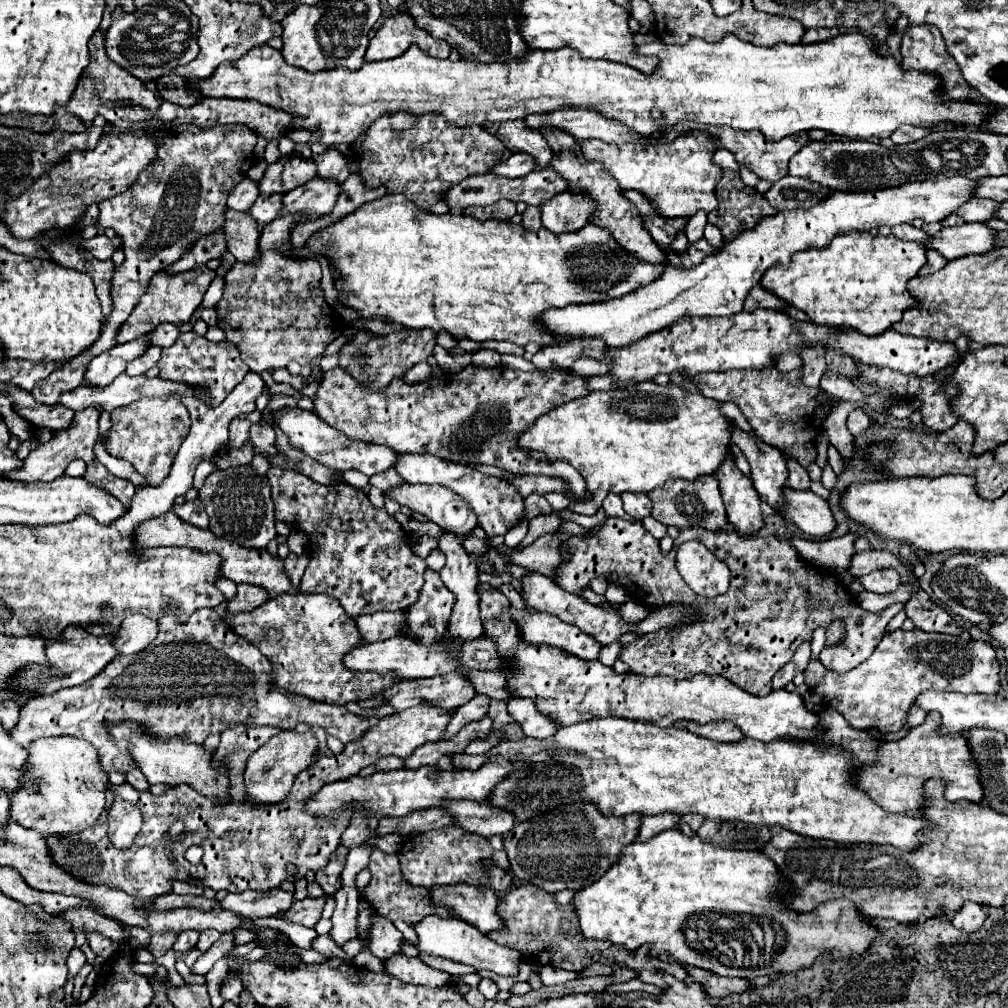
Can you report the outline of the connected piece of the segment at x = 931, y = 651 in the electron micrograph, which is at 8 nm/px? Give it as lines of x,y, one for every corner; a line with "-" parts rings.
896,630
886,634
882,642
876,646
874,654
858,664
854,670
838,674
828,668
820,660
810,660
808,668
804,670
806,686
814,692
822,694
832,708
836,708
852,728
868,728
876,726
880,732
898,732
906,726
908,712
916,702
916,696
924,690
946,690
946,692
960,692
960,694
998,694
1000,690
1000,662
996,656
996,648
988,642
976,642
962,636
940,636
940,634
926,634
926,632
904,632

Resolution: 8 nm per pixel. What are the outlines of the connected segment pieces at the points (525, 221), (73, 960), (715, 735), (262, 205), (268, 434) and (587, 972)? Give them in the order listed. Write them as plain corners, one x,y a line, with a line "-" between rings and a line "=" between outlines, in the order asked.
526,208
522,214
522,226
526,230
540,230
542,228
542,220
540,220
540,208
=
74,948
74,950
72,950
72,956
68,958
68,970
70,970
70,978
78,976
80,968
84,966
84,962
86,962
86,956
84,956
84,952
82,952
80,948
=
718,720
718,722
712,722
712,724
704,724
704,726
686,724
686,728
704,736
704,738
716,740
716,742
736,742
736,740
744,738
740,728
734,726
732,722
726,722
726,720
=
258,196
256,202
252,204
252,208
248,210
248,214
254,218
256,224
266,226
268,222
272,222
276,218
276,212
280,210
280,196
=
260,420
256,424
252,424
252,430
250,430
250,440
254,444
254,452
256,454
262,454
262,456
268,456
272,452
276,452
276,434
274,434
274,428
272,424
=
590,964
582,972
578,972
580,978
588,978
588,976
610,976
610,974
612,974
612,966
608,966
608,964

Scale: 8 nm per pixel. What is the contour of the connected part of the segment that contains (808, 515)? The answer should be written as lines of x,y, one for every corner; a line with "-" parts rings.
786,488
784,496
786,506
780,514
788,522
794,522
808,536
826,538
836,528
836,520
828,502
824,502
814,492
796,492

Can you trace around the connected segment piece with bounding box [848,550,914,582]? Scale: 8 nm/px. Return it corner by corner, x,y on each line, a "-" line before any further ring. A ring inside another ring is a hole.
868,550
868,552
860,552
852,558
852,568
848,570
854,576
862,576
868,574
872,570
880,570
880,568
894,568
900,572
902,582
908,582
910,578
914,578
912,570
908,566
904,566
894,554
886,552
886,550

